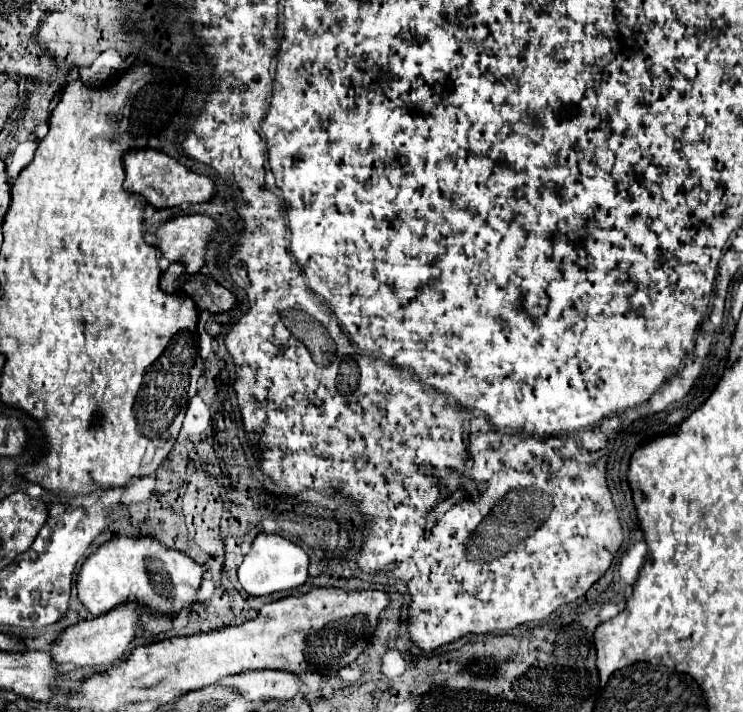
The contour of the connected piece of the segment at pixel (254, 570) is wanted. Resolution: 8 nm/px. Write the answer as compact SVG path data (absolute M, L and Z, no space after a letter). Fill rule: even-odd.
M259 533L251 545L251 551L245 555L243 563L239 565L237 577L241 587L249 595L269 595L303 585L307 581L307 567L309 567L309 557L299 545L295 545L293 541L281 535Z

